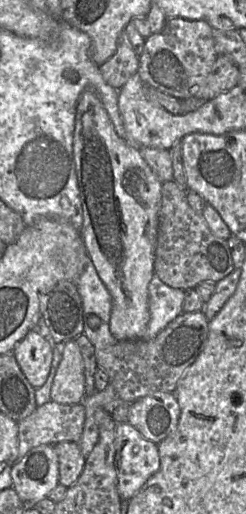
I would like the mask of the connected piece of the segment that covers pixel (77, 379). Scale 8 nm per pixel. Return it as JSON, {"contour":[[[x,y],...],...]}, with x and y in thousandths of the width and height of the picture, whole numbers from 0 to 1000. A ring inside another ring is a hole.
{"contour":[[[305,663],[248,671],[252,696],[224,726],[203,772],[244,786],[317,786],[346,770],[337,698]]]}

